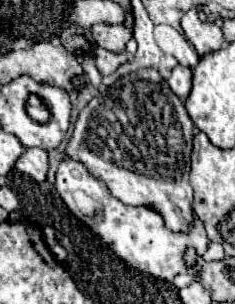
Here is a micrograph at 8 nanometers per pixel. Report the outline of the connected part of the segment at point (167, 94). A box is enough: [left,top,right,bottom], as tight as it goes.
[64,70,194,232]

